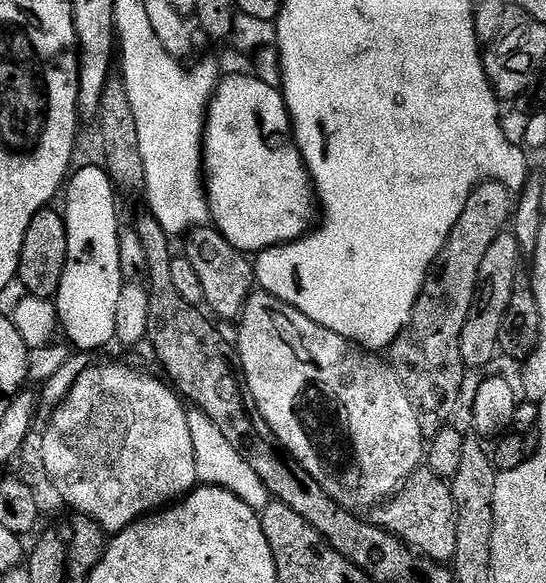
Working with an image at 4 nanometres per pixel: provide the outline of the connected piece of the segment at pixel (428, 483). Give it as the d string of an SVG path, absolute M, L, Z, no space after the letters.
M427 468L413 474L403 489L371 511L370 518L375 525L387 530L392 537L399 538L409 550L429 563L448 564L455 556L457 537L452 488Z

